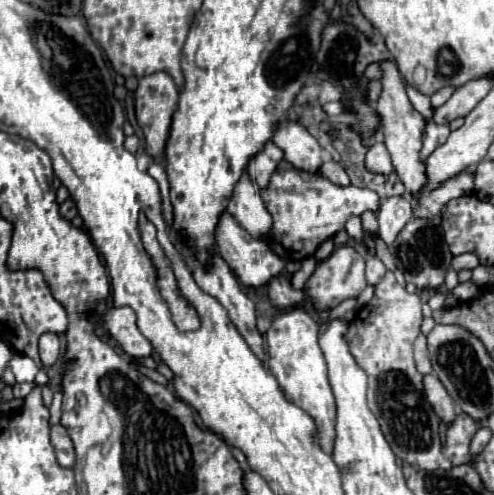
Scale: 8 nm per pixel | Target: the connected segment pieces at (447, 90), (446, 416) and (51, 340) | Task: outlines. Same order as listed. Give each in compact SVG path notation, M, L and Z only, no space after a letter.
M446 85L444 89L440 89L440 91L436 91L432 97L430 97L430 101L432 101L432 107L440 107L440 105L444 105L448 99L450 99L450 95L454 93L454 89L450 87L450 85Z
M424 375L424 393L430 401L430 405L434 407L436 415L440 419L444 419L446 423L454 421L456 417L456 407L454 407L454 401L450 399L450 395L446 393L444 385L440 383L440 379L436 375Z
M44 333L40 337L40 359L46 367L50 367L58 361L60 349L62 349L62 339L56 333Z

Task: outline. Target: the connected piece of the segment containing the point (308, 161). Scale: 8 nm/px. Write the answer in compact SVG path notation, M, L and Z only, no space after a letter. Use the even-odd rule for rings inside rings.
M282 121L276 125L272 141L284 151L284 159L302 171L318 171L322 165L322 147L300 121Z

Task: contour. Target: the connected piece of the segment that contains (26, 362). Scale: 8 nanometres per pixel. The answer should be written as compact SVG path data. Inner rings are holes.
M14 355L12 361L10 361L10 369L14 371L18 383L34 381L34 377L36 377L36 373L38 373L36 363L34 363L28 355Z

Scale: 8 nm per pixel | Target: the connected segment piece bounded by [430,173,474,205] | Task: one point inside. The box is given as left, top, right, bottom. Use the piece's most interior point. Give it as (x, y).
(463, 183)

